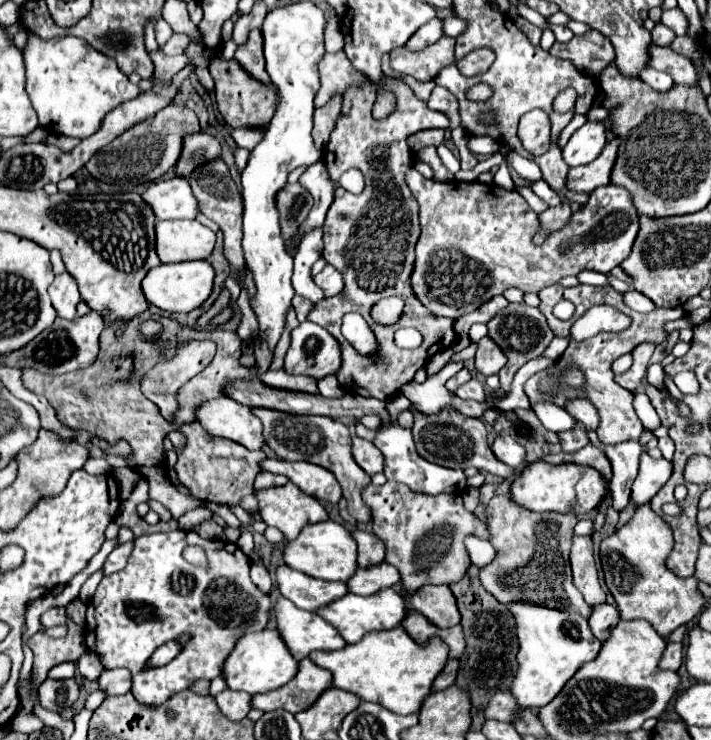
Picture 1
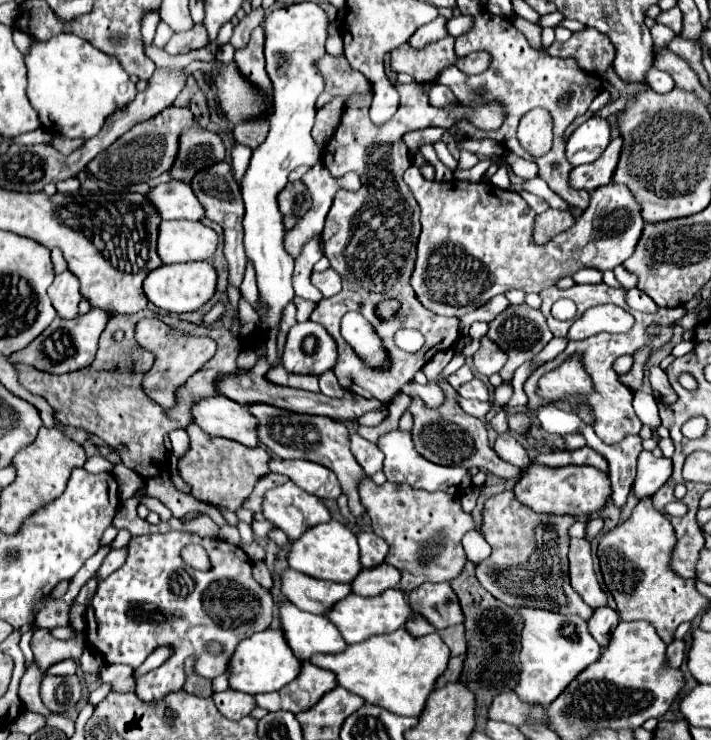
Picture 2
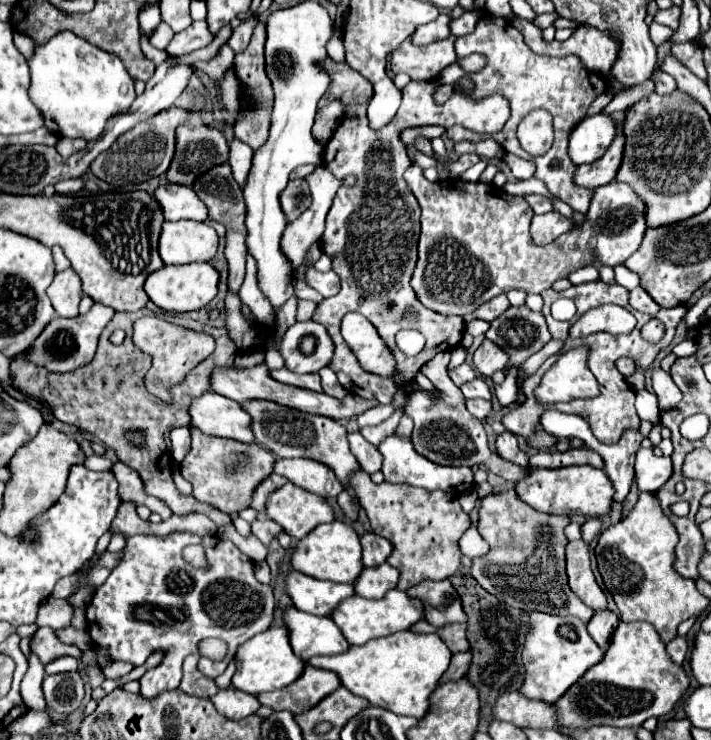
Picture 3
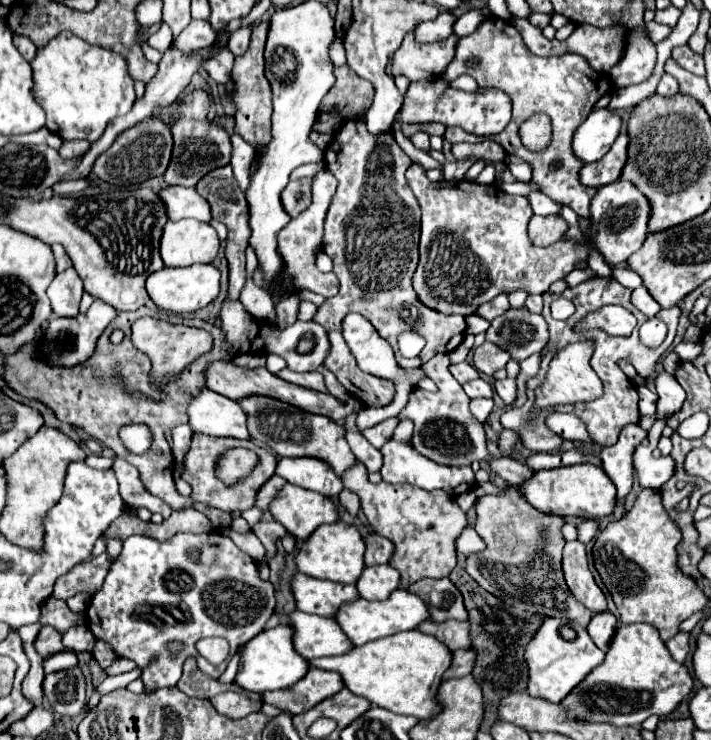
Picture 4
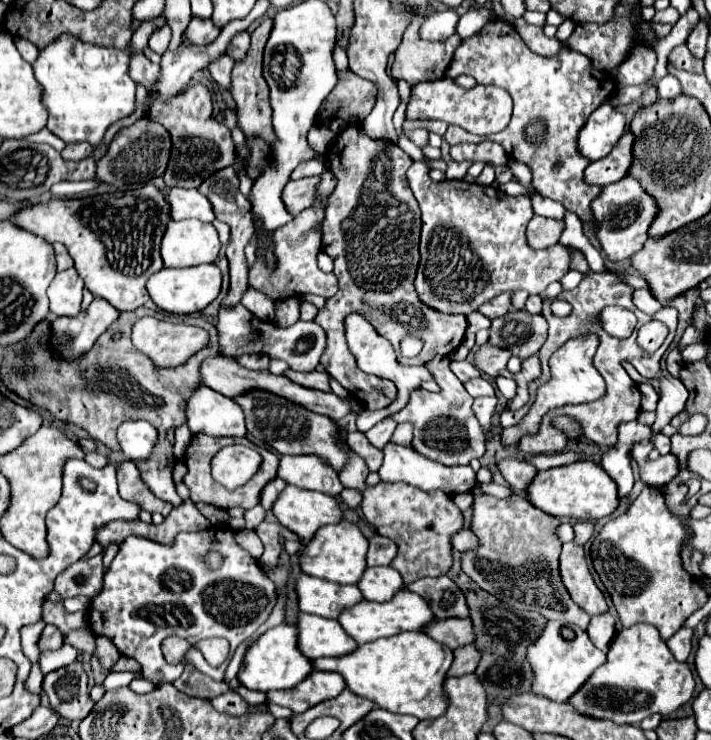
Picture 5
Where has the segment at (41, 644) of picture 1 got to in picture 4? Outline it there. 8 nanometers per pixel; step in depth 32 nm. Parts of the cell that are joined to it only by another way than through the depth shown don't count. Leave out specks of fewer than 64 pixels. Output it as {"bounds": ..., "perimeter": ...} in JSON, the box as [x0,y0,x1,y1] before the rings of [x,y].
{"bounds":[36,626,64,658],"perimeter":[[[44,626],[36,638],[36,650],[42,658],[50,656],[50,654],[56,654],[60,650],[64,650],[64,644],[62,644],[62,634],[52,628],[52,626]]]}

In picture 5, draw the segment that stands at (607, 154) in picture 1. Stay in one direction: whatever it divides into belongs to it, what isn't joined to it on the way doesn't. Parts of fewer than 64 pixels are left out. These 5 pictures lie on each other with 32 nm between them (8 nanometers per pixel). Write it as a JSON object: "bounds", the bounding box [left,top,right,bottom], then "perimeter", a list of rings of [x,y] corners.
{"bounds":[584,132,634,186],"perimeter":[[[628,132],[620,140],[620,146],[616,146],[616,150],[612,150],[612,154],[608,154],[602,160],[590,162],[590,166],[584,172],[586,182],[596,184],[596,186],[606,186],[606,184],[626,178],[628,170],[632,166],[632,160],[634,160],[632,150],[634,150],[634,134]]]}

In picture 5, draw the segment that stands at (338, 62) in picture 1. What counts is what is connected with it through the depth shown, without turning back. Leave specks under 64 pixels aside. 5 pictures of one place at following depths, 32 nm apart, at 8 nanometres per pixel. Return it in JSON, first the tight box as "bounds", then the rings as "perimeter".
{"bounds":[316,70,378,124],"perimeter":[[[352,70],[338,74],[338,78],[340,80],[336,88],[316,114],[316,124],[332,116],[350,122],[362,122],[376,104],[378,86],[374,82],[352,74]]]}

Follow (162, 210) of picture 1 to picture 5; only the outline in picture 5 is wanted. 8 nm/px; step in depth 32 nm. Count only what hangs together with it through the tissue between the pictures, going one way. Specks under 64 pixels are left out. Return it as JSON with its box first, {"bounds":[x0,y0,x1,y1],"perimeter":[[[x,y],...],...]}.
{"bounds":[168,190,214,222],"perimeter":[[[168,190],[168,202],[172,202],[172,218],[186,220],[198,218],[202,222],[214,222],[214,210],[210,200],[198,190]]]}

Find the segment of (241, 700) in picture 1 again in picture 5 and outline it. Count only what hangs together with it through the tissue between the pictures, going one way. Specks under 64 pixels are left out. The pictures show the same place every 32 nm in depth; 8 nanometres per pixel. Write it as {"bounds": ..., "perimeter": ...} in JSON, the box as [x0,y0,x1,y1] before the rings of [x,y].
{"bounds":[212,692,248,716],"perimeter":[[[226,692],[226,694],[220,694],[212,700],[212,706],[220,712],[228,712],[232,716],[240,716],[240,714],[246,714],[248,712],[248,704],[240,698],[240,694],[236,692]]]}

